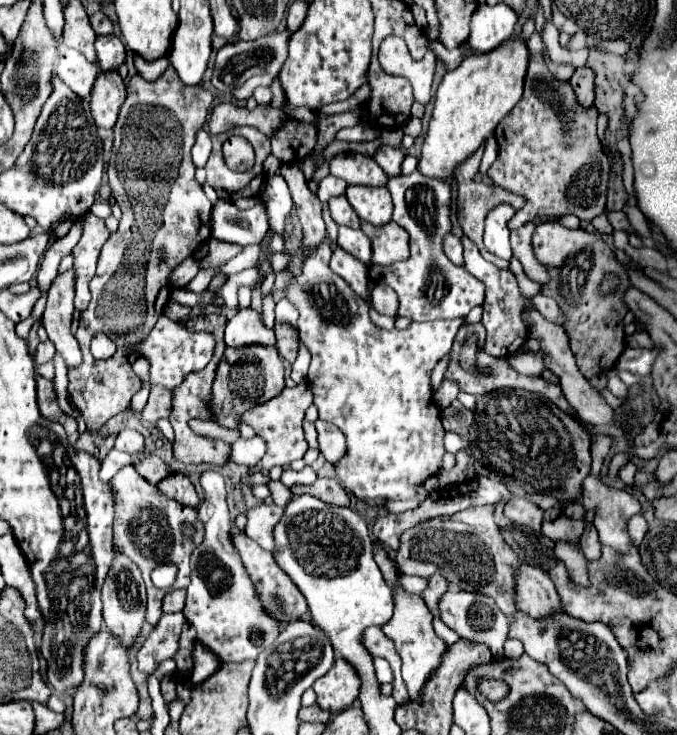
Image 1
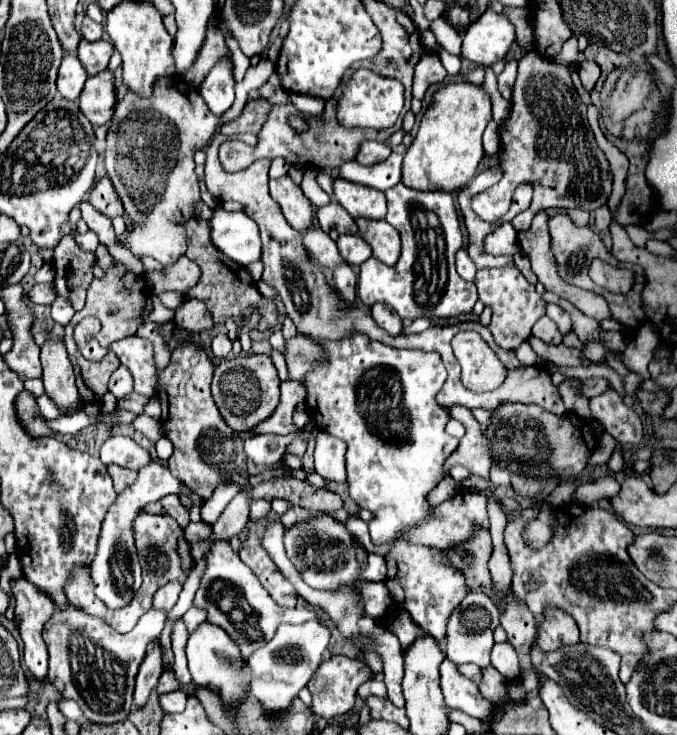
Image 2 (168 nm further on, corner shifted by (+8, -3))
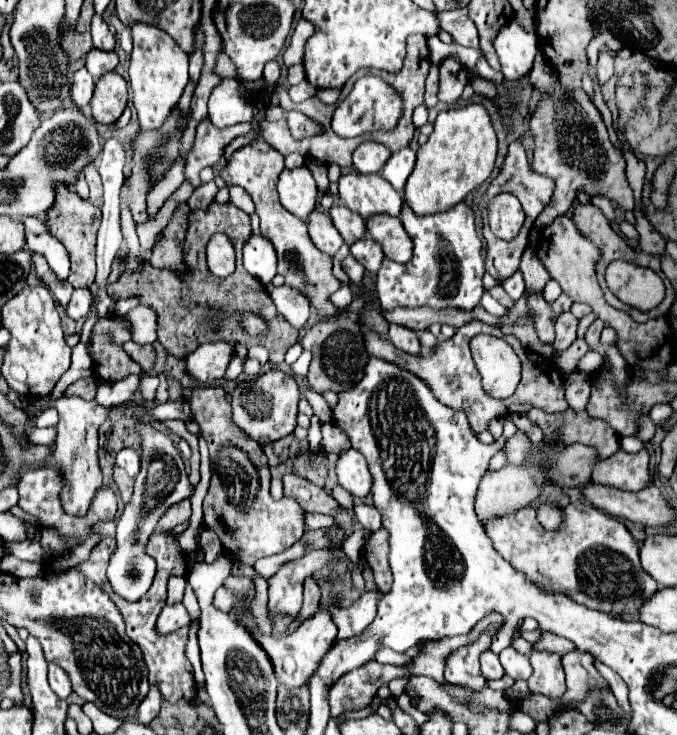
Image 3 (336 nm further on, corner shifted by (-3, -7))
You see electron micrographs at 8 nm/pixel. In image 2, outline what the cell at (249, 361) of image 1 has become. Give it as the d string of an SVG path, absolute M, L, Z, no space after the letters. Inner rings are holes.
M245 354L225 358L215 366L213 374L213 398L223 420L235 432L247 432L261 420L269 418L279 404L279 376L267 354Z

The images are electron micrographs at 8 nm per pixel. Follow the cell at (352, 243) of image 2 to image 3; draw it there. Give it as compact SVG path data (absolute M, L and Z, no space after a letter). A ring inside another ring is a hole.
M364 236L358 242L354 242L350 246L350 252L368 272L378 272L382 260L384 260L384 252L382 252L380 244L376 244L370 236Z

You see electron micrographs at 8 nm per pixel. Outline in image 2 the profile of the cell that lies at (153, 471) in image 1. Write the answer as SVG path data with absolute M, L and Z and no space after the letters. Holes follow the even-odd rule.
M109 466L107 468L109 474L113 476L113 484L115 484L115 490L117 492L123 492L125 488L129 488L135 480L137 480L137 472L129 470L129 468L121 468L121 466Z

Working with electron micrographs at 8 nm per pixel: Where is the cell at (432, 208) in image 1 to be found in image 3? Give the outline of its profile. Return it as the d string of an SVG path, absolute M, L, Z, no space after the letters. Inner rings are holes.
M464 202L456 204L446 212L438 212L432 216L416 216L406 204L402 206L402 224L408 236L414 242L414 256L406 264L398 264L384 258L378 278L376 278L376 296L384 310L392 310L398 306L418 308L464 308L472 310L480 304L484 294L482 274L484 274L484 258L482 258L482 240L476 234L474 210Z

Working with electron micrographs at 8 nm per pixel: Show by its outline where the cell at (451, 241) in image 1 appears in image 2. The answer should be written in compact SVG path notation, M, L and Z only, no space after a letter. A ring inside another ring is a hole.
M463 248L455 254L455 268L457 268L457 272L459 272L465 280L473 280L475 272L477 272L475 264L471 262L471 258L467 256L467 252L465 252Z

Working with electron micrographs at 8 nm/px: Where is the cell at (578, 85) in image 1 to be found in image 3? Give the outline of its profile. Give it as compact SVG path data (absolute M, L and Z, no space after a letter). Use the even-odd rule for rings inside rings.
M600 52L598 62L602 62L602 68L600 68L600 72L598 72L598 80L600 80L600 84L604 84L604 82L608 82L608 80L612 78L612 74L614 74L614 56L608 54L608 52Z

